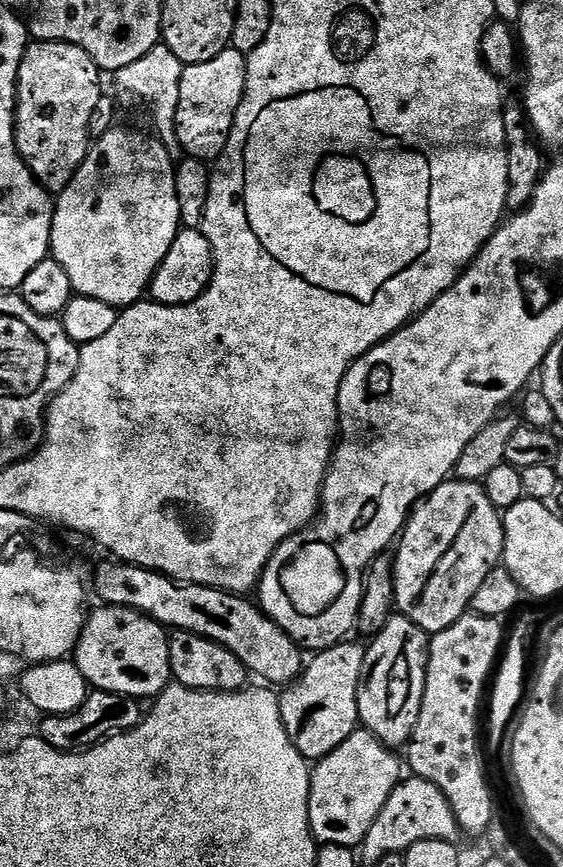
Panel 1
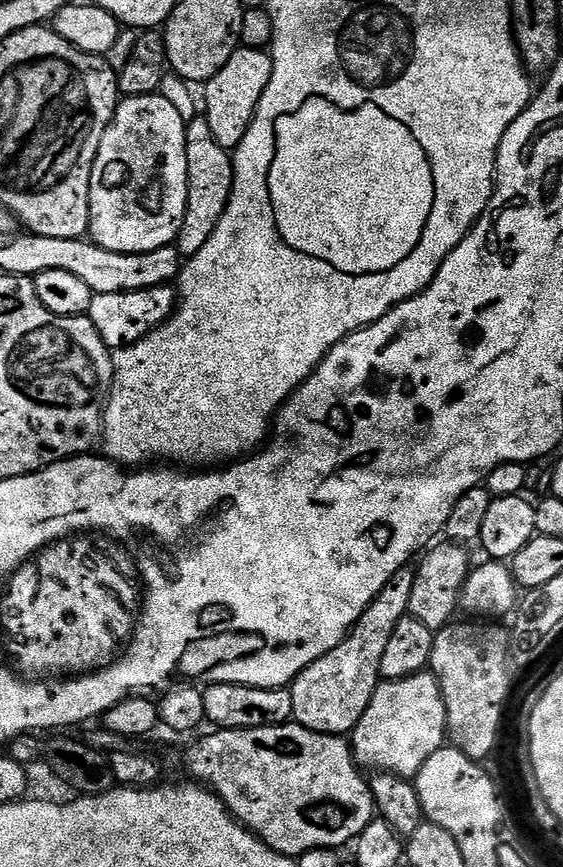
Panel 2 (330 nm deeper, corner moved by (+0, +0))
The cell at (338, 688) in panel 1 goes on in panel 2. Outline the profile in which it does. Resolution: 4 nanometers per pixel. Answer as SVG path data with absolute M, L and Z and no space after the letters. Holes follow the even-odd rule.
M415 567L398 570L398 574L394 574L386 586L382 586L380 593L372 599L372 604L361 614L359 622L338 647L306 666L306 670L294 677L290 691L294 702L292 720L295 723L331 736L351 733L362 718L366 706L370 706L370 698L377 684L381 683L380 663L382 654L386 654L390 634L394 634L394 626L398 626L398 622L409 615L415 577Z

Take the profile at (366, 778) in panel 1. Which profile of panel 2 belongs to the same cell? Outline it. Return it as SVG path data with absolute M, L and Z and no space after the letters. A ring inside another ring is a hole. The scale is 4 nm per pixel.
M431 671L415 672L401 680L384 680L377 684L374 694L370 698L370 706L362 714L350 733L352 754L361 769L392 772L396 776L415 778L422 766L426 766L426 758L438 749L445 747L448 735L448 719L446 718L446 702L442 698L440 683Z

